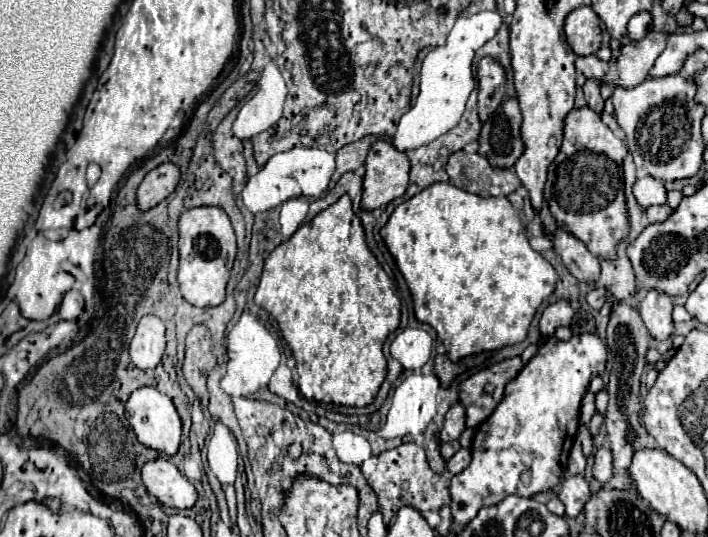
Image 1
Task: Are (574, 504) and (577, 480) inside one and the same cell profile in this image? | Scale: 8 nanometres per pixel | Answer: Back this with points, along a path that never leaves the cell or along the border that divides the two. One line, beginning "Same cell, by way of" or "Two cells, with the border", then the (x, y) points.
Same cell, by way of (570, 503)

